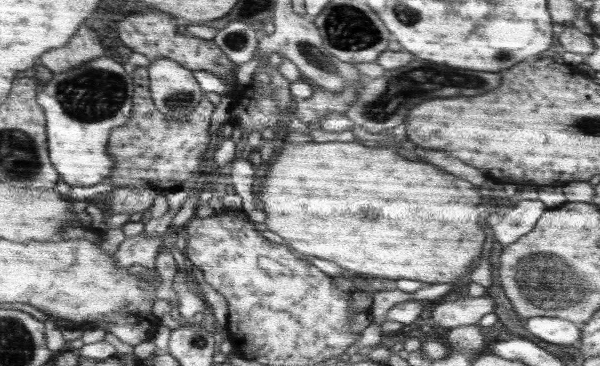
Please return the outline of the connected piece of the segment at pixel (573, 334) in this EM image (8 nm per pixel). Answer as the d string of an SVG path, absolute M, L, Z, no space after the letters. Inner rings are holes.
M533 317L525 328L538 340L554 345L576 346L581 339L581 328L557 317Z

